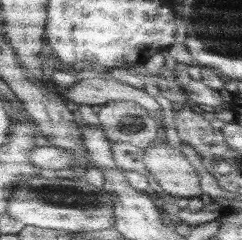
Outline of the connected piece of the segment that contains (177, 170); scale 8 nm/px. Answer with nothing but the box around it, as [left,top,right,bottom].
[144,145,200,198]

